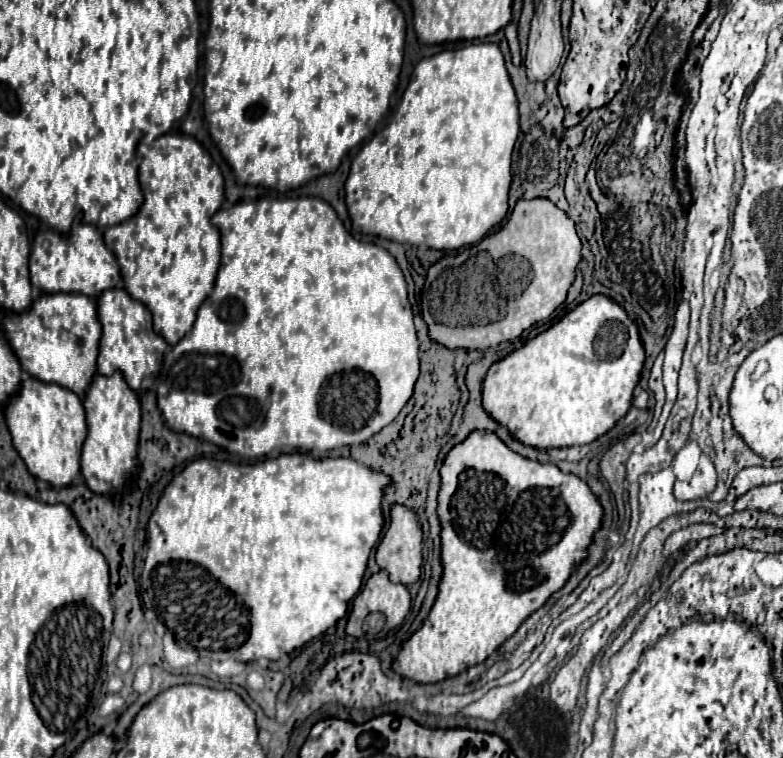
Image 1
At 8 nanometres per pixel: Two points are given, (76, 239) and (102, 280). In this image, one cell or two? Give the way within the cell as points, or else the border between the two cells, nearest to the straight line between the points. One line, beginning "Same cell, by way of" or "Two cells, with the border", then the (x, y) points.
Same cell, by way of (90, 249), (95, 254), (101, 278)

